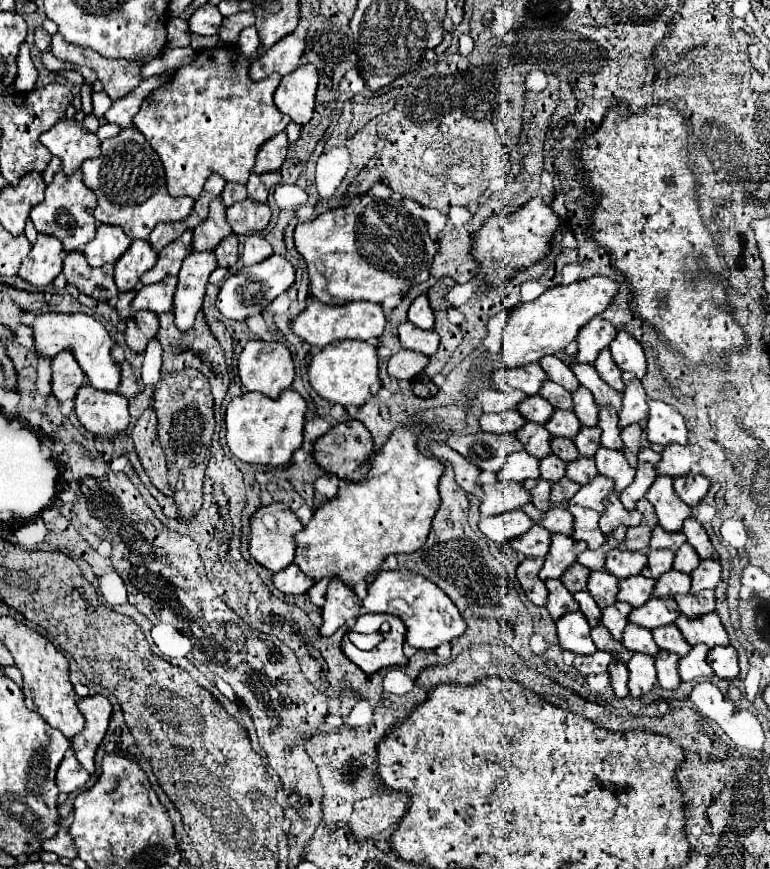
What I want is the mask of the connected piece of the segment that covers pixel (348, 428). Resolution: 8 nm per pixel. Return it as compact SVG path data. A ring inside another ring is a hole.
M343 421L333 425L323 437L319 437L313 443L313 459L315 463L325 469L327 473L339 477L339 479L351 479L351 481L359 481L367 475L369 471L369 457L375 451L373 447L373 439L371 433L363 427L363 423L359 421Z

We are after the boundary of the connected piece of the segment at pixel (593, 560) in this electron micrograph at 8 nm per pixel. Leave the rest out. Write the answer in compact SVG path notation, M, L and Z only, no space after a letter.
M607 535L607 541L605 541L599 549L595 549L595 551L587 549L587 551L579 553L577 561L579 561L581 565L589 567L591 571L595 571L595 569L603 569L605 555L607 555L611 549L615 549L615 547L619 547L619 539L615 539L615 535Z

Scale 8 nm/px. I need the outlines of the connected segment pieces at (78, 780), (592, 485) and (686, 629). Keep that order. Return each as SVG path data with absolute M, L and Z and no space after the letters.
M71 755L65 757L57 769L57 787L63 793L79 791L89 781L89 773L81 767L81 763Z
M597 475L587 485L581 485L581 489L575 493L575 497L569 501L573 505L581 505L587 509L593 509L597 513L603 513L603 499L611 493L613 481L605 475Z
M707 613L695 619L687 619L685 615L679 615L675 625L679 627L679 631L683 633L689 645L697 645L697 643L703 643L707 647L729 645L729 635L721 625L721 619L717 613Z

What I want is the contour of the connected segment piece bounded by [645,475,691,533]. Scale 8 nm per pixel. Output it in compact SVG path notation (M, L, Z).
M657 475L645 497L653 503L657 521L665 531L681 531L683 519L691 517L691 507L675 495L673 479L667 475Z

